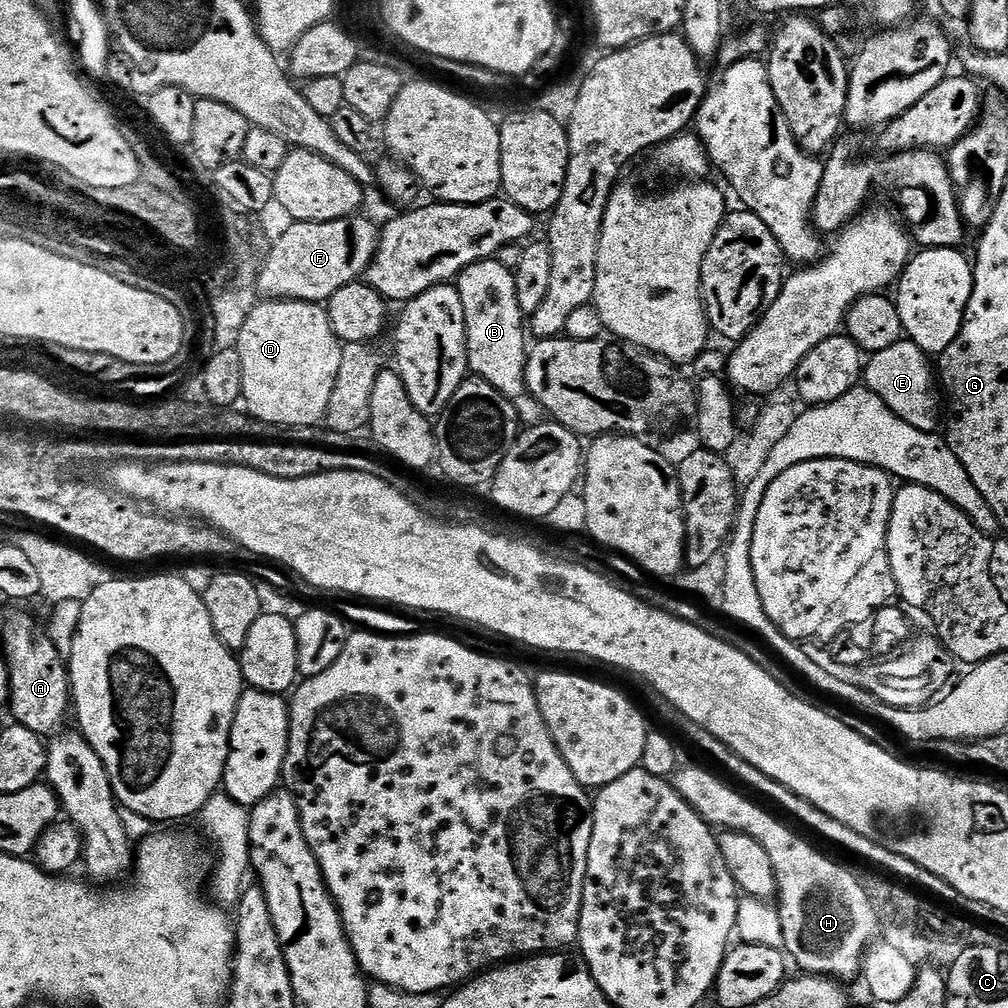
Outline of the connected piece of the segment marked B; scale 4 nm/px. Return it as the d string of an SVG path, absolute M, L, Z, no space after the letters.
M493 258L479 260L455 281L462 298L462 310L466 318L468 339L468 366L473 377L484 380L494 390L512 401L524 426L543 424L546 413L537 400L528 392L524 381L524 367L528 361L529 345L524 345L526 317L518 306L518 290L514 290L513 269L502 266Z

